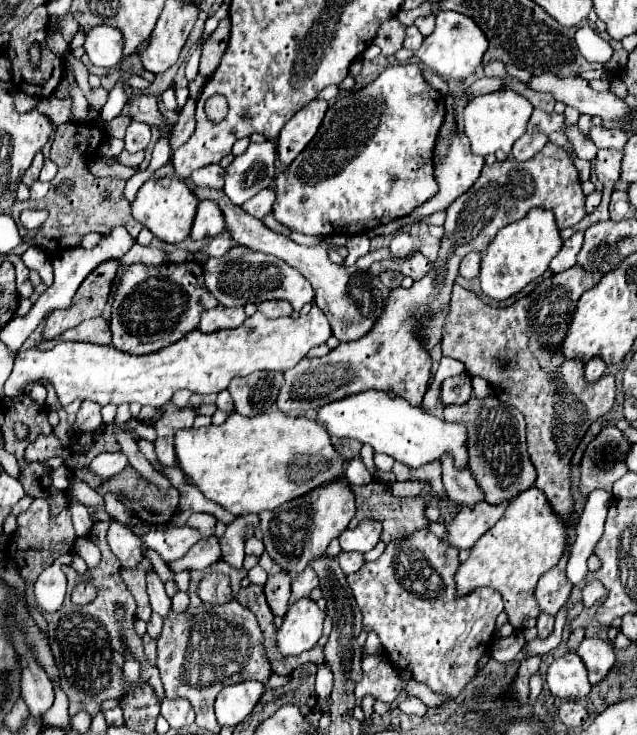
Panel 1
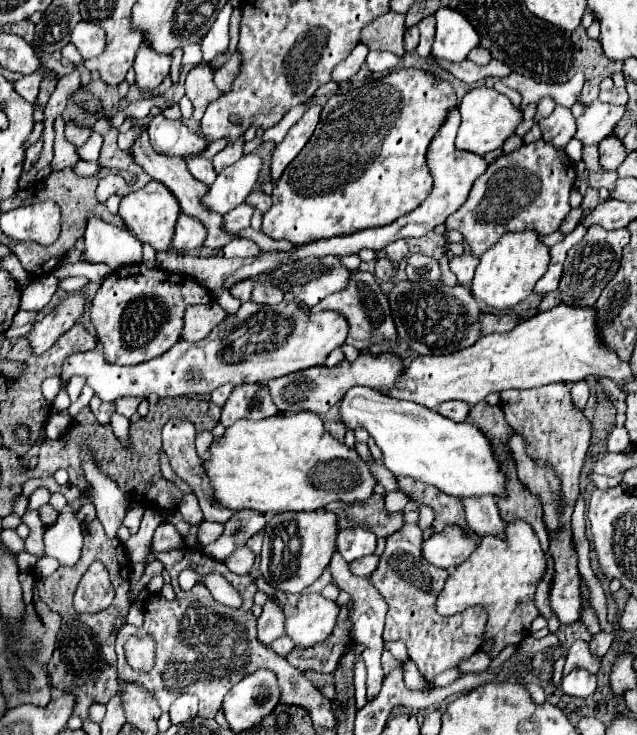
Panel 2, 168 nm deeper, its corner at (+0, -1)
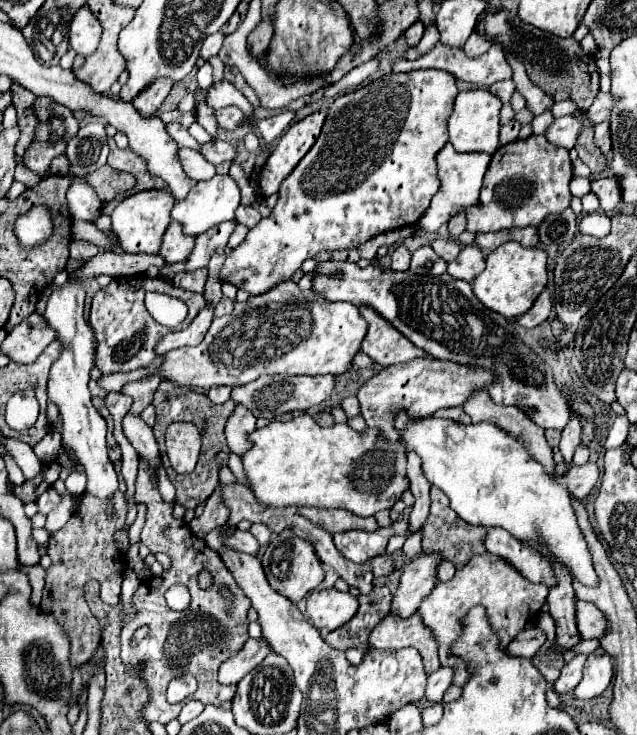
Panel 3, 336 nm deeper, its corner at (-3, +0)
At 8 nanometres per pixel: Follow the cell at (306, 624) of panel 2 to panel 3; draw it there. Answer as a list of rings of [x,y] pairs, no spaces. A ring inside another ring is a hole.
[[[338,589],[312,591],[306,605],[308,621],[320,631],[334,631],[348,623],[358,611],[358,599]]]

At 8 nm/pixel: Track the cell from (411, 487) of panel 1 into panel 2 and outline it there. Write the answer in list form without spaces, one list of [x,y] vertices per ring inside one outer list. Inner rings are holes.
[[[397,490],[397,492],[387,492],[387,496],[385,496],[385,508],[387,508],[389,512],[403,510],[407,502],[409,502],[409,496],[407,496],[403,490]]]

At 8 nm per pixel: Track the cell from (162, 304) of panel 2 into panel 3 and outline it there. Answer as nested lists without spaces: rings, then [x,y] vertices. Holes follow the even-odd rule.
[[[138,275],[138,277],[118,277],[112,279],[110,285],[102,287],[94,299],[92,299],[92,311],[90,311],[90,325],[94,329],[96,335],[96,367],[106,375],[106,373],[120,373],[120,371],[134,371],[138,367],[146,367],[150,365],[156,355],[154,355],[154,345],[168,333],[172,333],[172,329],[158,325],[150,313],[146,311],[144,305],[144,293],[146,291],[154,291],[154,293],[164,293],[176,299],[182,299],[188,305],[188,317],[182,323],[182,327],[188,327],[192,323],[192,319],[200,313],[200,309],[206,307],[206,299],[198,293],[190,293],[190,291],[182,291],[176,289],[170,281],[164,281],[160,277],[146,277],[146,275]]]

